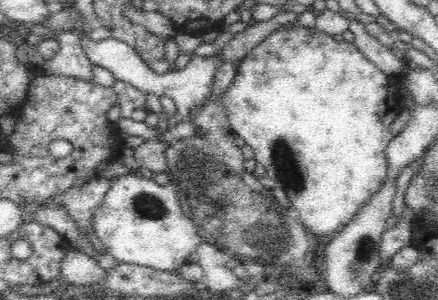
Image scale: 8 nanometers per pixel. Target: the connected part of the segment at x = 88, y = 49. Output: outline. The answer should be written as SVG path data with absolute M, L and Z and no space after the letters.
M81 35L80 47L94 63L114 74L116 80L130 83L142 93L156 97L169 97L176 105L177 115L181 121L191 121L196 108L203 106L213 92L214 77L218 69L224 65L223 57L219 54L212 56L194 55L188 64L180 70L170 70L168 73L158 74L148 68L147 63L124 41L110 36L104 40L94 40L88 35Z

